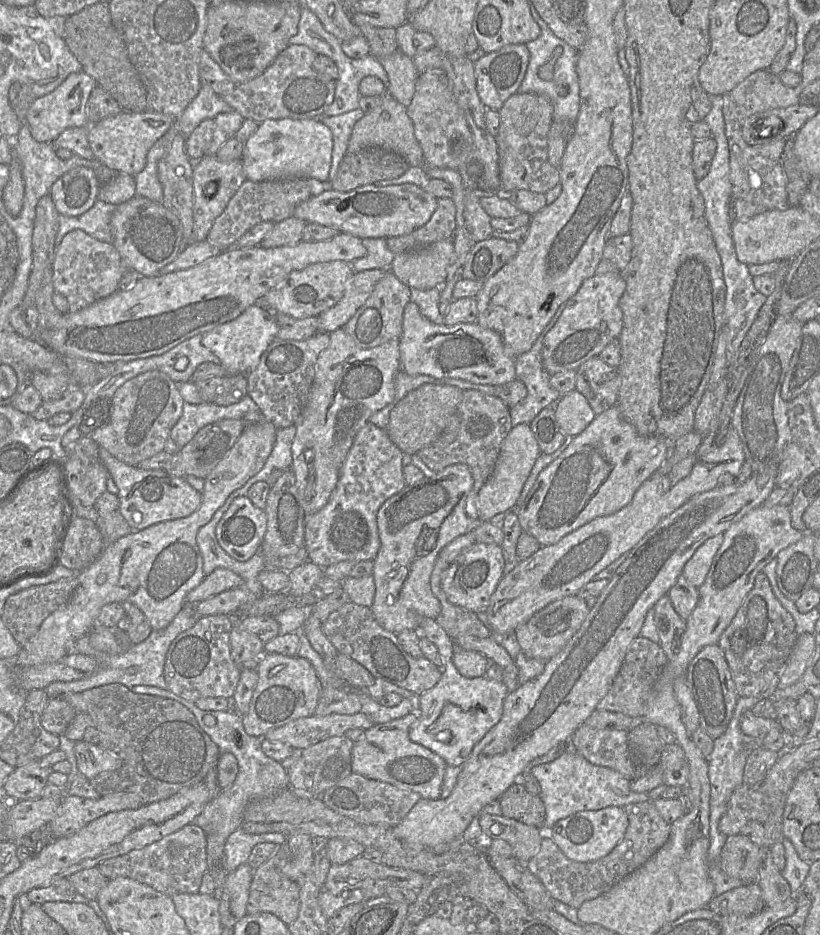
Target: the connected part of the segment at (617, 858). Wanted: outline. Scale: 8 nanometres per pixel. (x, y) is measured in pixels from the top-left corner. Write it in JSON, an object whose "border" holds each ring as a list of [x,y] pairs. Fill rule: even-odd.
{"border":[[[653,801],[631,803],[623,808],[628,817],[628,827],[624,837],[608,855],[598,860],[591,862],[571,860],[548,834],[543,836],[540,851],[526,863],[526,866],[555,900],[578,909],[585,901],[606,893],[619,881],[644,865],[667,842],[671,824],[662,818]]]}

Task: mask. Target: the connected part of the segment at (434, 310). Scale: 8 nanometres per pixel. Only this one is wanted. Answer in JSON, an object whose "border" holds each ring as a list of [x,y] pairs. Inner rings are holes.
{"border":[[[461,271],[456,274],[450,281],[441,287],[429,290],[420,290],[410,288],[410,302],[418,305],[421,314],[434,324],[444,324],[444,317],[439,312],[440,302],[451,302],[453,300],[453,290],[459,279]]]}

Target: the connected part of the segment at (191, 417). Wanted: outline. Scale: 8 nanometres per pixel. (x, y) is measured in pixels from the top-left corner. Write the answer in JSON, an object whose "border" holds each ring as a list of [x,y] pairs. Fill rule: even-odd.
{"border":[[[248,395],[244,396],[239,402],[228,406],[184,402],[182,414],[171,429],[169,437],[181,449],[203,427],[223,419],[242,419],[246,413],[258,410],[260,410],[259,407]]]}

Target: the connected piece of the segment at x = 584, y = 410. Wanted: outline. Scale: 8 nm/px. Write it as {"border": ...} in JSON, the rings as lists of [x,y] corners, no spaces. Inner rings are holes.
{"border":[[[576,389],[560,397],[554,412],[567,437],[580,434],[596,416],[587,399]]]}

